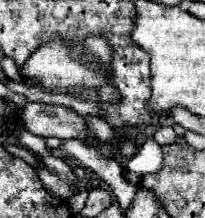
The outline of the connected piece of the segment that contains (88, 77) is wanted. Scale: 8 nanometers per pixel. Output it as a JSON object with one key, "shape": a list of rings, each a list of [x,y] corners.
{"shape":[[[87,36],[83,42],[53,38],[49,42],[43,42],[19,68],[19,74],[23,80],[31,84],[41,84],[43,88],[51,90],[71,90],[71,88],[89,88],[95,90],[99,100],[105,104],[117,104],[121,100],[121,94],[115,86],[109,84],[111,76],[111,60],[113,60],[113,46],[107,38],[101,36]]]}

